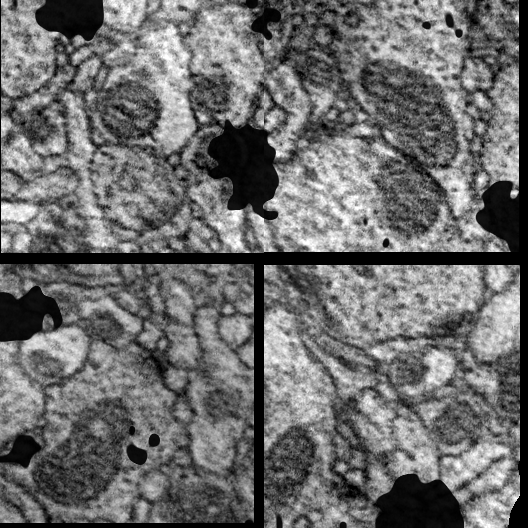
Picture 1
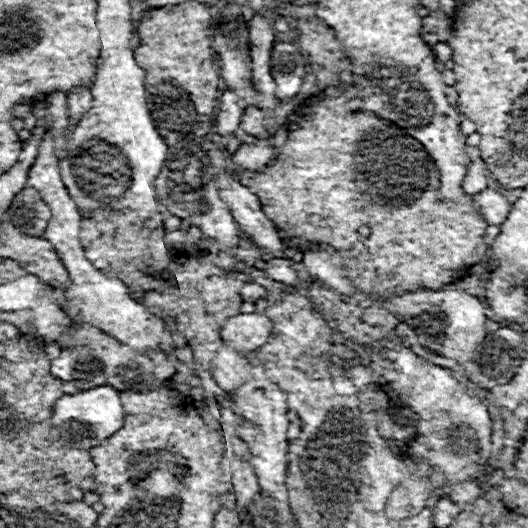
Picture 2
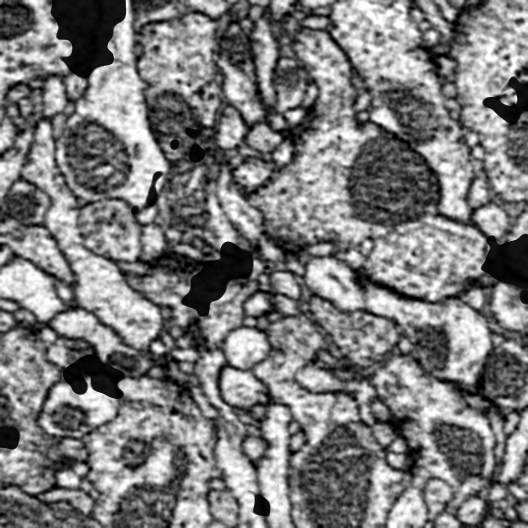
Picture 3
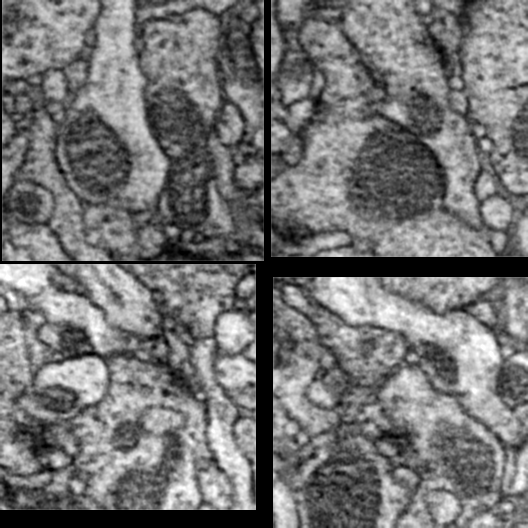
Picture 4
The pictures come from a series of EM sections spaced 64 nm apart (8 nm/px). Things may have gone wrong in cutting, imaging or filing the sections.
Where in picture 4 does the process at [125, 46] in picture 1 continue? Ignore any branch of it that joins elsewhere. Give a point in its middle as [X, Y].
[76, 73]

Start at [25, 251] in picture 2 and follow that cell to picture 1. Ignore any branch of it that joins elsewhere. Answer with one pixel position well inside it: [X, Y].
[16, 154]

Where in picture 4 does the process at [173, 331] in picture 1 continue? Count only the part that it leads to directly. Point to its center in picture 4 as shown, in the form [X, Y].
[248, 385]

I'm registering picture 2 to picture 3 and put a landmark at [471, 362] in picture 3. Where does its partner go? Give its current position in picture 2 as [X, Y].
[468, 349]

